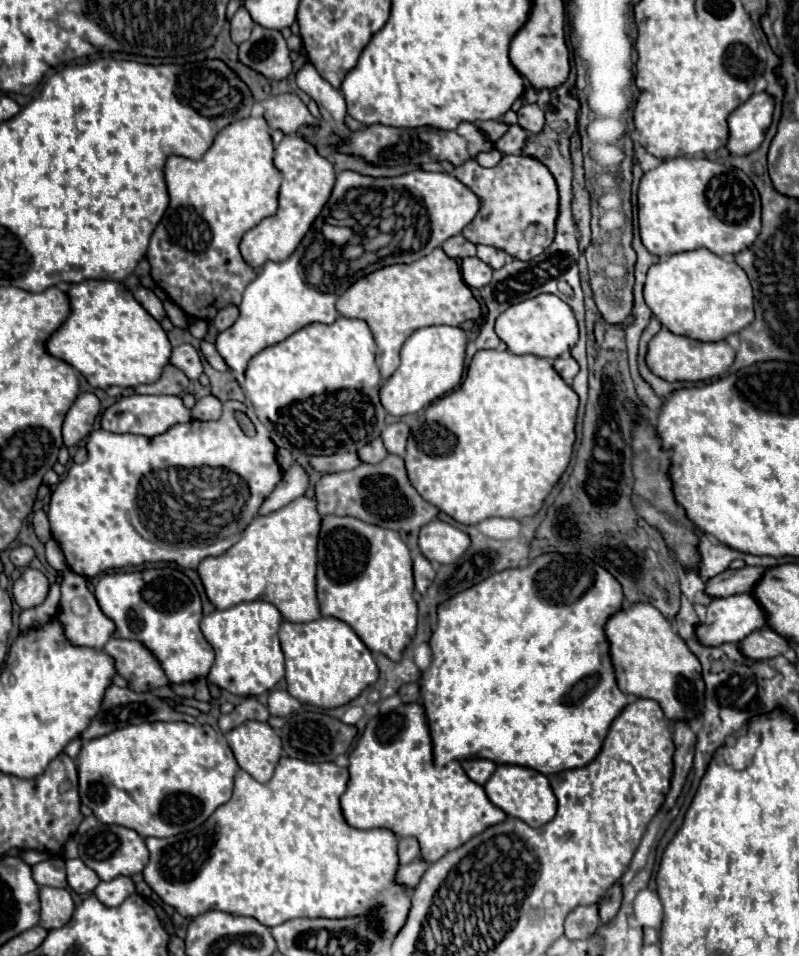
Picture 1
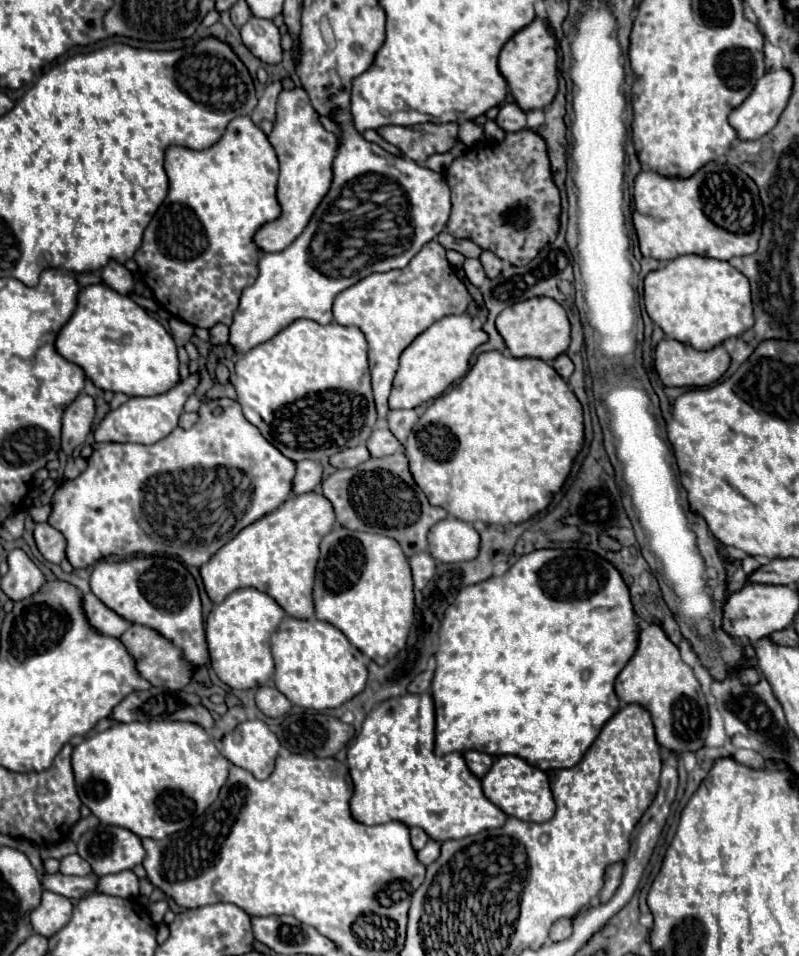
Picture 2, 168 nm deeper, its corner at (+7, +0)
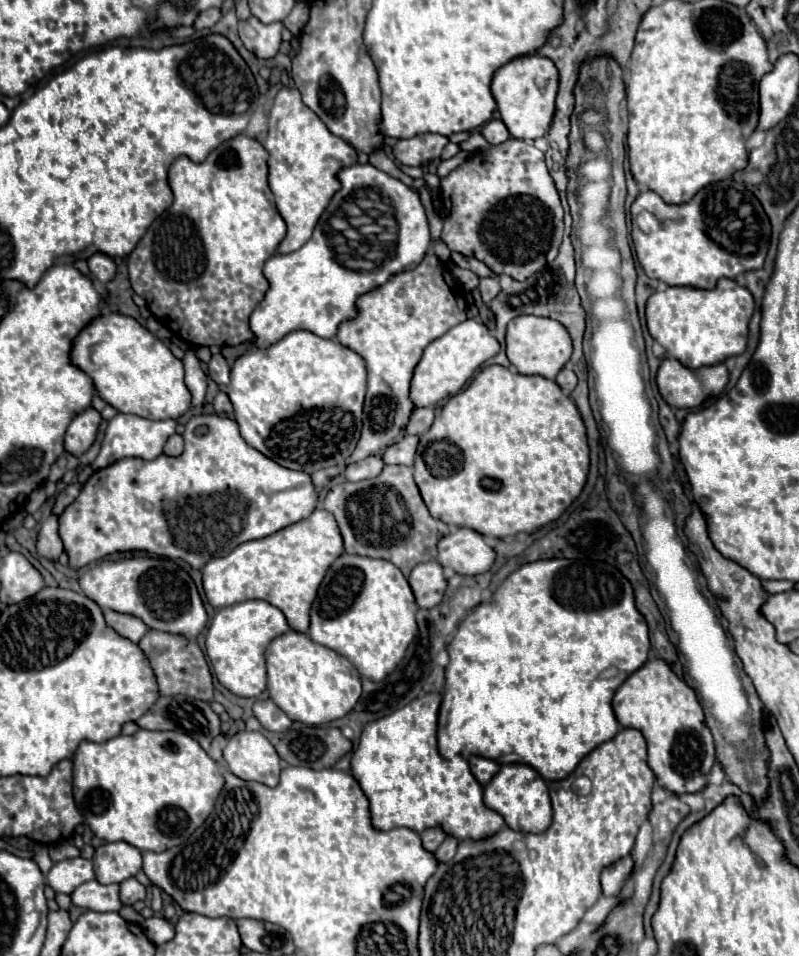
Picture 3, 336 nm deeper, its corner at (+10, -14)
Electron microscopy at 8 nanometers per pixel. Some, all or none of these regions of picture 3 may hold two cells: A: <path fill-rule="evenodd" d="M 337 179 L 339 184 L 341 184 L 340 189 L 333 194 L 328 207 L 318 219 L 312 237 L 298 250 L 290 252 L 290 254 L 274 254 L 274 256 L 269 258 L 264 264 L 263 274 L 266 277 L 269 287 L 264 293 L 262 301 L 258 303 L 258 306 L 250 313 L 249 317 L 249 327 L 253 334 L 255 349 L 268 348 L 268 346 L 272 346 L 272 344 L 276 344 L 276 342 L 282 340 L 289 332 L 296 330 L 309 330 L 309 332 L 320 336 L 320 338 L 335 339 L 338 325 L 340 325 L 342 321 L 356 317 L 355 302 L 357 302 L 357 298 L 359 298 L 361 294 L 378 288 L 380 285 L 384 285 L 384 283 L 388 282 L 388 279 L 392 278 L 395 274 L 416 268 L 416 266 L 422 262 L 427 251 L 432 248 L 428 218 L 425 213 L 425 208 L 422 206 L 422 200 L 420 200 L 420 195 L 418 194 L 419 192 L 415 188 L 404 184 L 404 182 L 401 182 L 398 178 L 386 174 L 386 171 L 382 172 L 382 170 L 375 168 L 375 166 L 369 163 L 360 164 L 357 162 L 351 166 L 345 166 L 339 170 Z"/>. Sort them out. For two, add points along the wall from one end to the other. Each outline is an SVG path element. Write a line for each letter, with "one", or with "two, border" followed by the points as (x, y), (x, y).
A: one

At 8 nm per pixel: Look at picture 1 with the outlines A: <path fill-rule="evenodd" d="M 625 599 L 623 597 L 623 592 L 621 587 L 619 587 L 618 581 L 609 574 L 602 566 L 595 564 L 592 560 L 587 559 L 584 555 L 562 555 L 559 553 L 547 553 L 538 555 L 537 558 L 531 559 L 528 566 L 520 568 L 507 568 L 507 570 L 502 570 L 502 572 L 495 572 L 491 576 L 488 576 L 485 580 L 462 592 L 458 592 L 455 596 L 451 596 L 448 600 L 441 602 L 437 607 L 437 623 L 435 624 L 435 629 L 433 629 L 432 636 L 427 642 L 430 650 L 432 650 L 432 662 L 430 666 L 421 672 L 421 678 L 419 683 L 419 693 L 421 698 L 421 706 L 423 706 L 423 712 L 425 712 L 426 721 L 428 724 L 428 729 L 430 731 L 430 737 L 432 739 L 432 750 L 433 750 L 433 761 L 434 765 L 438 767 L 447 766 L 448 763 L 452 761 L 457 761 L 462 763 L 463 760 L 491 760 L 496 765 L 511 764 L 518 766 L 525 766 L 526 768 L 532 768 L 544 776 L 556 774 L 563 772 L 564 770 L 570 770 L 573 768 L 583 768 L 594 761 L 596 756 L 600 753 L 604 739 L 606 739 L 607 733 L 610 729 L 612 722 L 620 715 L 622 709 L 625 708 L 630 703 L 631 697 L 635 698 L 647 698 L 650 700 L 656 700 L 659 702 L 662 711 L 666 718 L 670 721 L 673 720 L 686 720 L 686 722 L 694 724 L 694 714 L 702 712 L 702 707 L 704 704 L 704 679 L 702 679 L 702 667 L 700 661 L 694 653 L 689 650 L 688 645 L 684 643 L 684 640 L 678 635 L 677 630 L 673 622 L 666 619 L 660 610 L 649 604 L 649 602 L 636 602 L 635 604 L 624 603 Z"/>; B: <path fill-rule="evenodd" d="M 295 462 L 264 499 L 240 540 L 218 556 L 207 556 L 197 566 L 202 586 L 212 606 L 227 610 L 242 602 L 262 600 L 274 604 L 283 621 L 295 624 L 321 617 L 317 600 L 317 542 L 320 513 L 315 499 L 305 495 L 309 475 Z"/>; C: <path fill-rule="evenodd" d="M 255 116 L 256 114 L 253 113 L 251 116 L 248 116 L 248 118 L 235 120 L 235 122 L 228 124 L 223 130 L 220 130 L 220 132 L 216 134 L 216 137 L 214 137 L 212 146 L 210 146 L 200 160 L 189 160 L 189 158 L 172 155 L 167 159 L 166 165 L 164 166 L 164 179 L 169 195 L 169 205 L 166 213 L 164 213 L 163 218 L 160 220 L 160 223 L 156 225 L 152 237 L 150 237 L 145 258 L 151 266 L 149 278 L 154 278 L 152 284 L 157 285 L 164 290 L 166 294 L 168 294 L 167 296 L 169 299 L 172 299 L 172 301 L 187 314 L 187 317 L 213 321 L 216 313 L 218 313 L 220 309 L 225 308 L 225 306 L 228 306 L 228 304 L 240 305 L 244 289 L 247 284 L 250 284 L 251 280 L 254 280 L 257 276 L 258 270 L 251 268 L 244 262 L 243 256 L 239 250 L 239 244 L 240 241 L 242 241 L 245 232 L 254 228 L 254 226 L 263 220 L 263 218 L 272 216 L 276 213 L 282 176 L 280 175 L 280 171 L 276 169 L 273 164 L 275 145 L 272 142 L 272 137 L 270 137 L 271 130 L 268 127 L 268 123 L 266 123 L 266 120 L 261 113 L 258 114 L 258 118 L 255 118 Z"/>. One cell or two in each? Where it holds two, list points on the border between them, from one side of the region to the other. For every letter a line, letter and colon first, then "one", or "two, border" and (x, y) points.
A: two, border (624, 604), (605, 622), (603, 632), (616, 683), (631, 696)
B: two, border (304, 495), (302, 494), (292, 499), (282, 507), (266, 515), (257, 515)
C: one

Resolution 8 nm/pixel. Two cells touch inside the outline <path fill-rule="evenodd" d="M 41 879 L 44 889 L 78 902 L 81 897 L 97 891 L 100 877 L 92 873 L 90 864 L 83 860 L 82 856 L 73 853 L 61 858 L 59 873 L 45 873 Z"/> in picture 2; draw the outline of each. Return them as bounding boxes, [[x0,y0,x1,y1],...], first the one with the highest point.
[[59,853,92,877],[41,873,100,902]]

